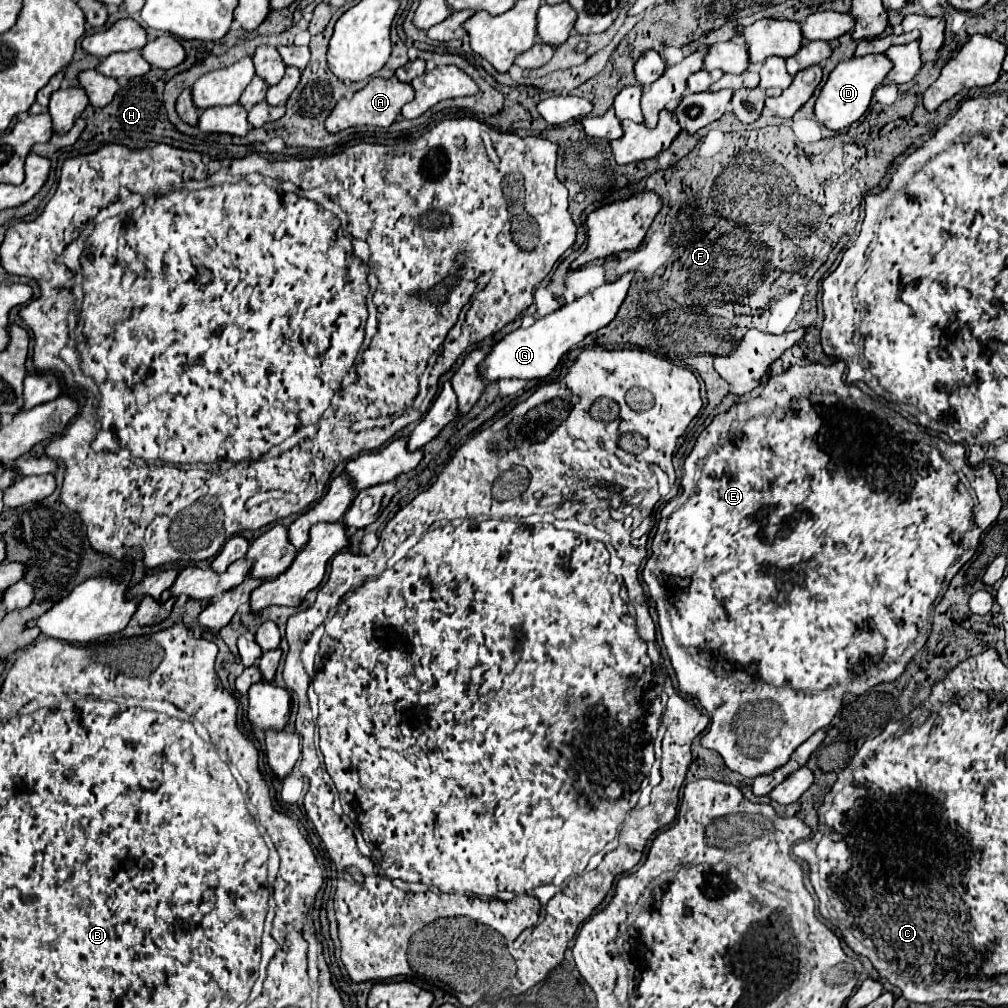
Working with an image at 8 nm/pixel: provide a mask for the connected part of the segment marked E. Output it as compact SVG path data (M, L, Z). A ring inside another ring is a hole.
M843 360L829 366L821 362L805 366L793 364L781 374L771 376L757 398L737 402L727 412L717 414L699 434L691 454L685 458L681 476L683 490L661 510L657 534L651 544L653 554L643 568L643 582L649 588L649 600L659 614L663 644L671 658L671 666L675 668L679 690L697 700L711 716L701 746L719 752L725 766L745 778L757 778L787 764L791 752L801 742L831 724L843 706L845 694L859 696L877 684L897 680L905 672L911 658L927 642L927 634L931 632L931 612L937 597L944 595L959 568L975 554L981 534L995 522L1001 510L1001 496L997 492L999 484L991 466L971 468L962 444L947 443L929 435L891 406L871 398L853 384L847 384L843 378L845 366Z

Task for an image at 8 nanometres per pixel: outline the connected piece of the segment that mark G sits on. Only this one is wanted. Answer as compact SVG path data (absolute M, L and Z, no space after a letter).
M623 274L619 280L603 284L593 294L577 298L575 302L561 306L553 314L535 320L535 324L531 328L519 328L519 330L507 334L493 346L493 350L479 364L479 376L485 382L499 382L505 378L535 380L535 378L549 376L565 352L569 352L585 336L589 336L591 332L597 332L599 328L607 326L615 318L619 306L625 300L631 278L633 278L633 274Z

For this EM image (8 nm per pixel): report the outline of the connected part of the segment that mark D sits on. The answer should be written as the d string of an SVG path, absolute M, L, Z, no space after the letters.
M871 54L861 58L851 58L847 62L839 62L835 70L829 74L821 94L815 102L815 118L829 130L849 128L851 122L857 122L865 110L869 108L873 90L883 82L887 72L891 70L891 62L885 54Z

